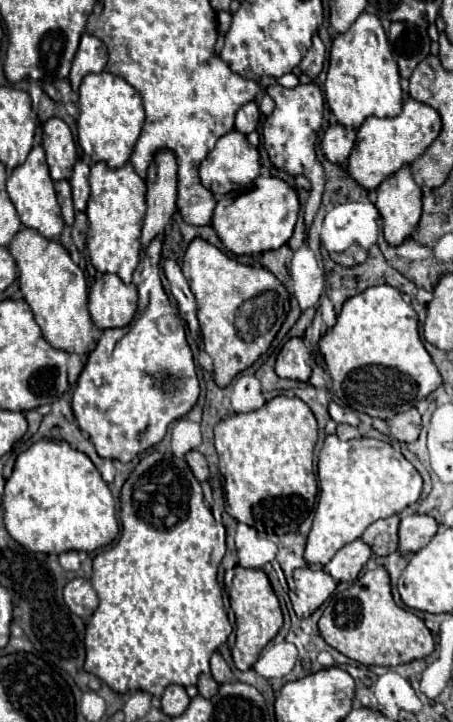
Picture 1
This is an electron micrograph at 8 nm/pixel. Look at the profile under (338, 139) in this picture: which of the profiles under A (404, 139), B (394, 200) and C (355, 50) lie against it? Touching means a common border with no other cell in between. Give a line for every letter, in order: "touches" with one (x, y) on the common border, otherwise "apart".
A: touches (352, 148)
B: apart
C: touches (346, 126)

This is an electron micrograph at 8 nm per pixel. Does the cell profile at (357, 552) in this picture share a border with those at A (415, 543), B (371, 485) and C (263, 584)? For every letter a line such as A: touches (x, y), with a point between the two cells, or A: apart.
A: apart
B: touches (340, 548)
C: apart

